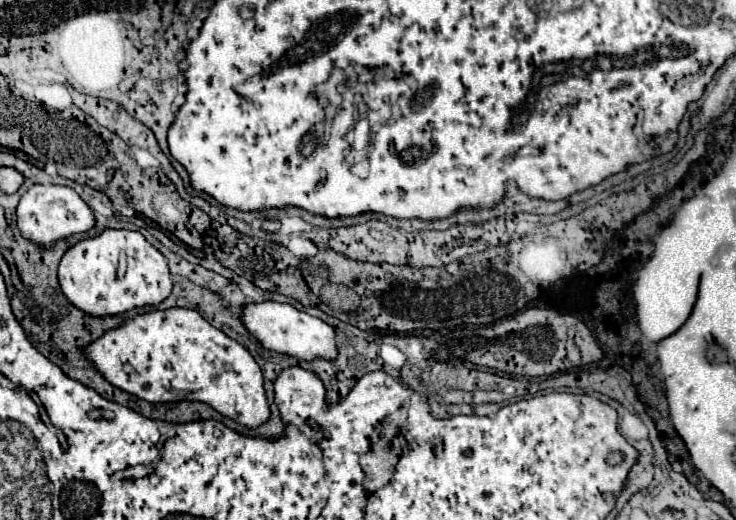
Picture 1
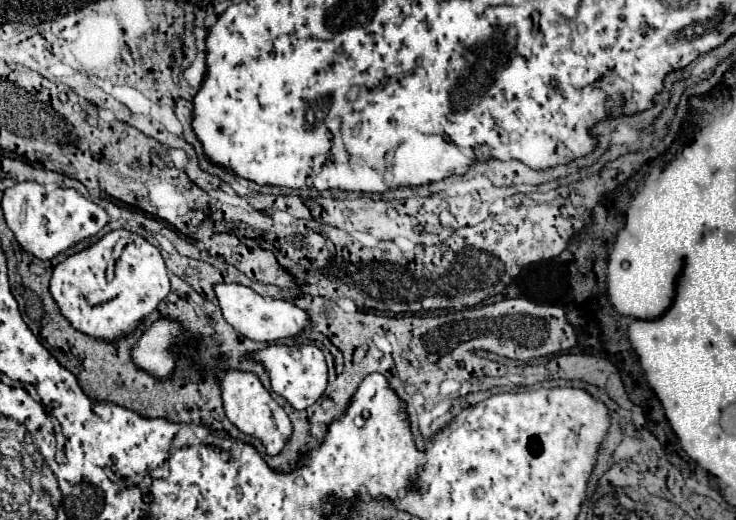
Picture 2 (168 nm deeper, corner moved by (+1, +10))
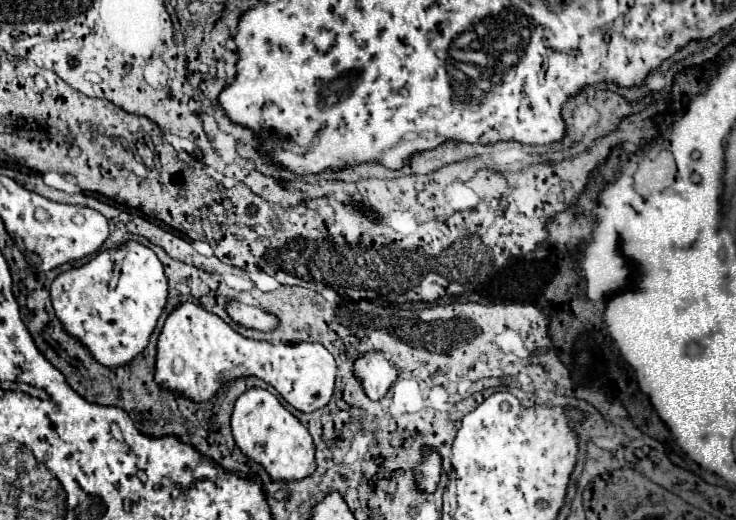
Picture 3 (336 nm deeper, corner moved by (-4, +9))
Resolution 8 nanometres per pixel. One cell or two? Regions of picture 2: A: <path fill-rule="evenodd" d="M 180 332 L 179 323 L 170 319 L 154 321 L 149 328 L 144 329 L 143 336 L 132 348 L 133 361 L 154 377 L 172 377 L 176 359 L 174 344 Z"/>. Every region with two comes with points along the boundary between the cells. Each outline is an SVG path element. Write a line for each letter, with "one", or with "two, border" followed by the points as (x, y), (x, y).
A: one

